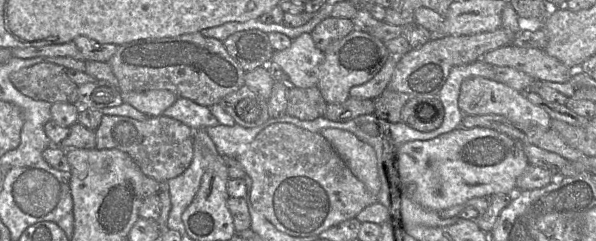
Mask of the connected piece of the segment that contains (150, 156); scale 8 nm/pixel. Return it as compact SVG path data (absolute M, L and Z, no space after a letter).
M104 115L95 130L96 149L118 149L128 154L139 166L144 176L166 182L181 175L193 158L194 131L184 123L167 117L151 116L144 121L119 115Z

